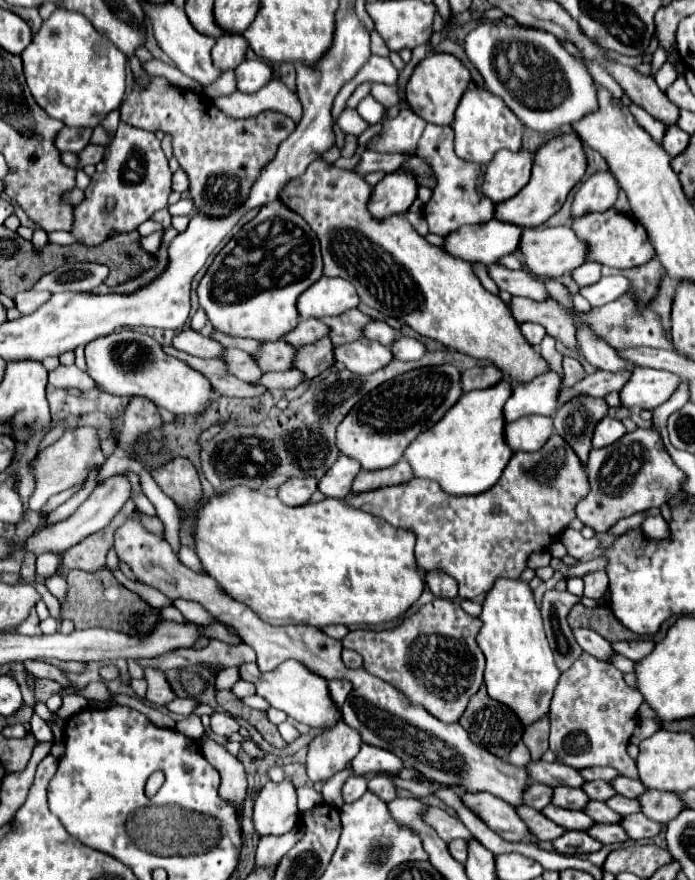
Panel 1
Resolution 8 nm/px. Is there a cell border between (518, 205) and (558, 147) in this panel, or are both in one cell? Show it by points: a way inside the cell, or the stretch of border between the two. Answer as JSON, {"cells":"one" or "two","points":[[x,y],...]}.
{"cells":"one","points":[[528,198],[548,157]]}

